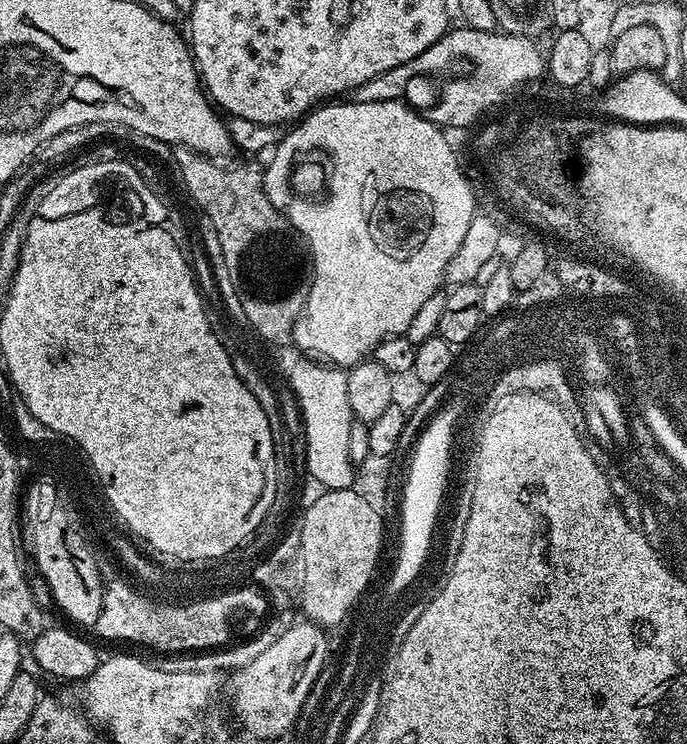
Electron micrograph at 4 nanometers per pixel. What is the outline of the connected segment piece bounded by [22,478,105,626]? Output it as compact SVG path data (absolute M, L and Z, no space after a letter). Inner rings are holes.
M37 478L30 484L22 496L22 532L30 556L32 552L41 578L48 583L57 606L73 620L71 623L94 626L104 605L105 582L98 569L92 568L92 555L82 542L82 534L74 530L74 522L66 510L58 506L58 497L52 496L52 488L41 484Z

